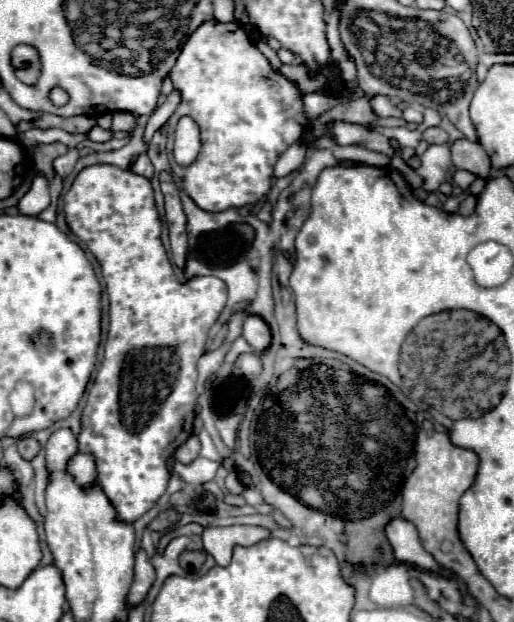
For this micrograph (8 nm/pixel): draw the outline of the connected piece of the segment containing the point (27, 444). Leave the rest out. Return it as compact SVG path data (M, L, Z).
M24 436L24 438L18 440L18 452L20 452L22 458L32 460L32 458L38 454L38 450L40 450L40 444L38 444L38 440L32 438L32 436Z

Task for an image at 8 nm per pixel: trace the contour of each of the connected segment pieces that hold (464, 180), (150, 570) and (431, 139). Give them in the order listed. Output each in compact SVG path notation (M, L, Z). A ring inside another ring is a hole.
M457 170L452 175L452 182L456 186L460 186L462 190L468 190L470 184L472 184L476 178L478 178L476 174L470 174L470 172L464 170Z
M140 550L136 554L134 570L136 570L136 578L134 578L134 584L132 584L130 594L128 594L128 606L140 604L154 582L154 566L148 562L148 556L144 550Z
M428 128L424 130L424 140L428 144L448 144L448 134L442 128Z

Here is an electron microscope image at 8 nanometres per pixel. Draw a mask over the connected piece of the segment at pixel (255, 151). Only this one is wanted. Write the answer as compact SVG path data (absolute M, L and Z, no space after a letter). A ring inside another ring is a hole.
M214 18L206 20L188 38L168 76L174 84L174 90L178 90L182 96L176 112L168 120L168 144L166 144L172 172L182 178L182 190L196 202L198 208L206 212L242 208L246 204L256 204L258 200L266 198L276 182L274 164L278 156L294 142L300 142L306 134L308 118L304 114L304 102L298 84L288 80L278 70L274 70L268 58L250 40L246 30L240 30L236 22L218 22ZM184 114L196 120L196 124L200 126L200 140L202 140L200 154L190 166L178 166L172 156L174 126L178 118Z

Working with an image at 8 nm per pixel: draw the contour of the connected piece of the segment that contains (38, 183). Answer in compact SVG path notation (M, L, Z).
M36 174L32 180L30 190L22 196L18 202L18 210L24 216L38 216L42 210L50 206L50 192L48 192L48 180L42 174Z

